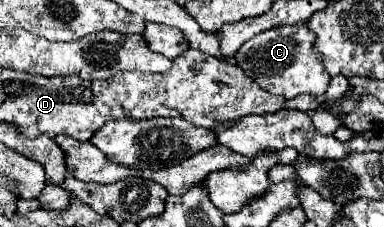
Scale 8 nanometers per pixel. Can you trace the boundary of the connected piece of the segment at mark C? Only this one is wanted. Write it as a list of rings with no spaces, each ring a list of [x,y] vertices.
[[[305,24],[277,26],[273,30],[261,32],[251,40],[247,40],[237,50],[235,62],[245,74],[253,76],[253,80],[257,80],[257,84],[261,84],[261,88],[265,88],[267,92],[285,96],[287,100],[299,94],[319,96],[325,92],[329,84],[329,74],[325,72],[321,64],[321,56],[313,48],[313,42],[315,42],[315,36]]]

